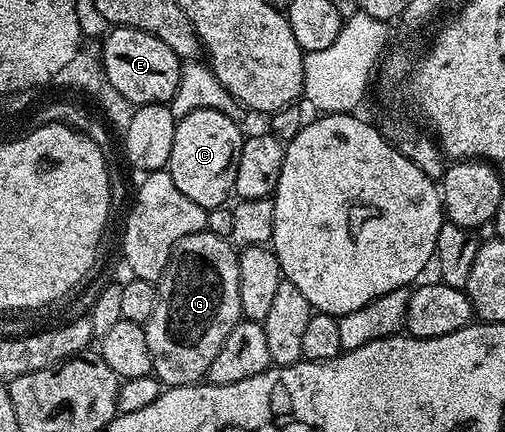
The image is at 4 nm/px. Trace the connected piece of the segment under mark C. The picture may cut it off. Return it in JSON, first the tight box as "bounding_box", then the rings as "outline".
{"bounding_box":[166,109,246,209],"outline":[[[194,109],[194,113],[186,113],[186,117],[176,121],[174,149],[170,149],[166,169],[178,190],[206,209],[225,206],[229,202],[228,194],[235,192],[238,161],[246,138],[236,121],[218,109]]]}

